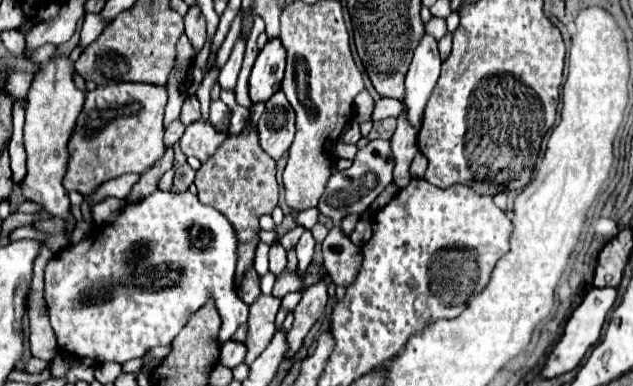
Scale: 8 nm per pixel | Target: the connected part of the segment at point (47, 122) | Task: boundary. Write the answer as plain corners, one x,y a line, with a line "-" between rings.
54,57
50,63
40,67
36,73
30,93
26,97
26,125
24,125
24,147
28,155
26,177
20,183
22,195
42,205
44,211
60,215
68,221
68,231
74,229
74,219
70,219
70,199
68,191
62,185
62,179
68,169
68,141
74,133
76,119
84,105
84,93
72,81
72,65
68,57

